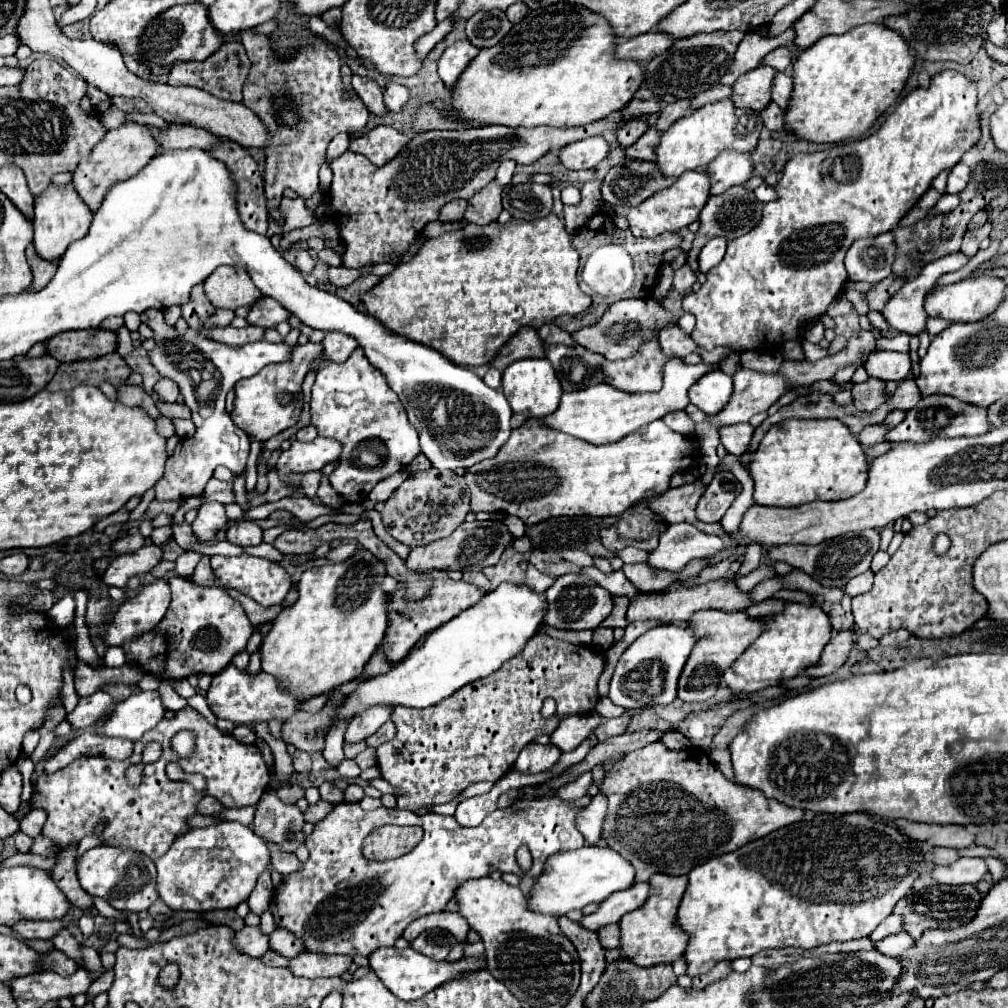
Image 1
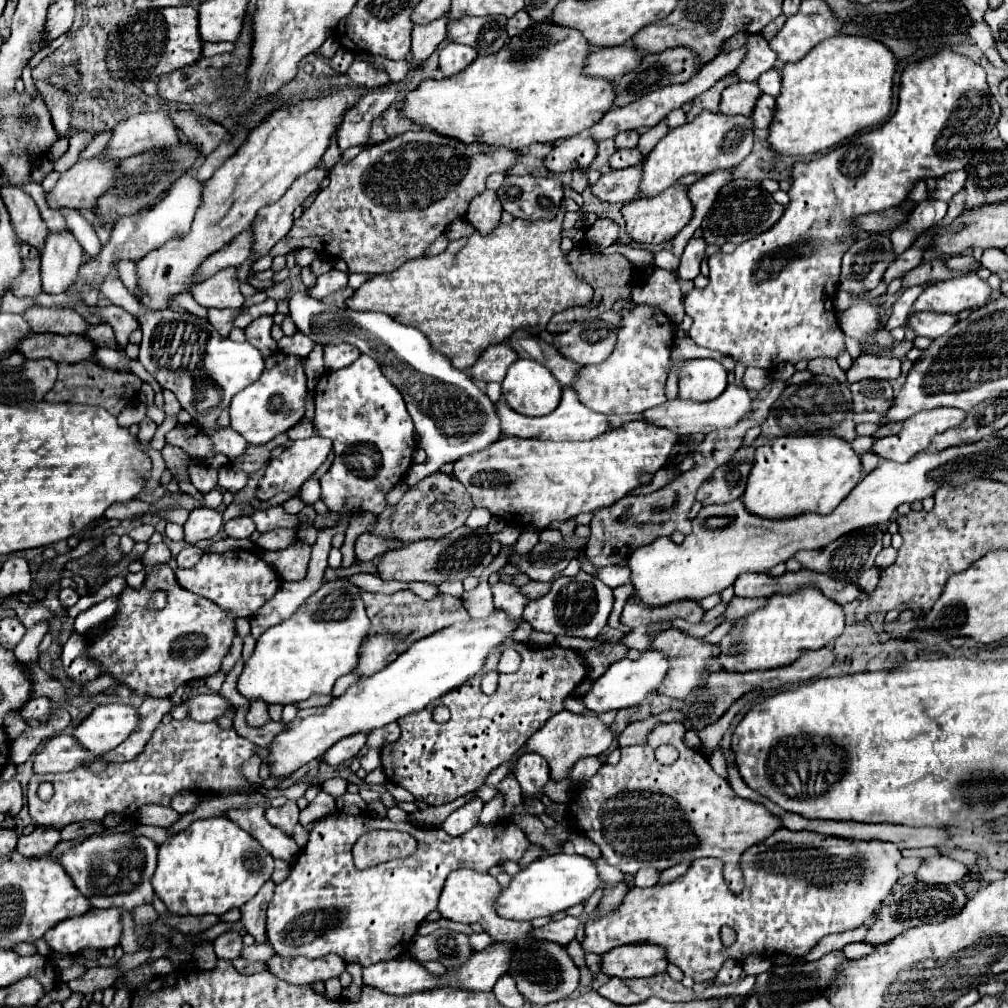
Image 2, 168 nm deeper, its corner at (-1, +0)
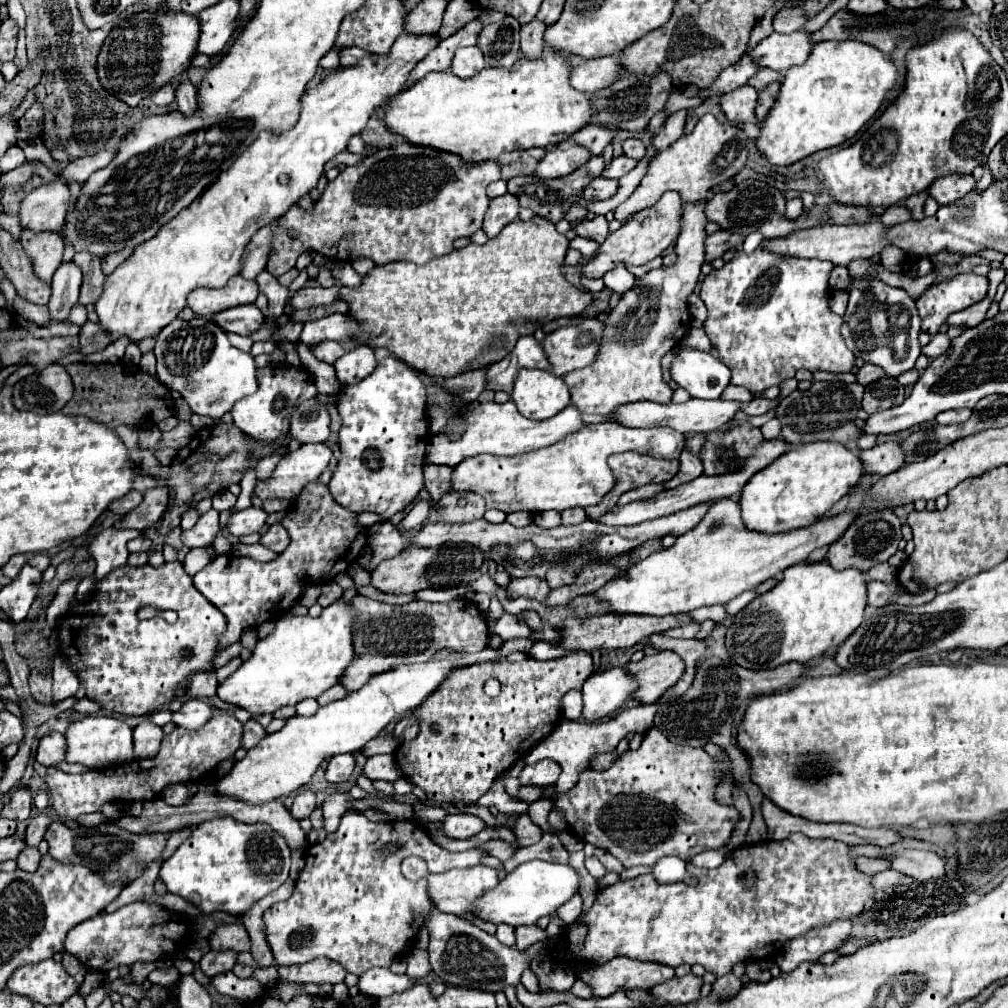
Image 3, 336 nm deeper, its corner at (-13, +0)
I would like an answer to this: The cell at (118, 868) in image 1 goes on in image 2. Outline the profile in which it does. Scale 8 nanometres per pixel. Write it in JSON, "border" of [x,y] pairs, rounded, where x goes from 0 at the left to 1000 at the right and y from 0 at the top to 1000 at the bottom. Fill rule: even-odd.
{"border":[[[106,826],[106,828],[92,828],[64,842],[59,850],[63,862],[70,868],[76,882],[90,894],[96,902],[120,900],[130,904],[142,896],[150,896],[152,880],[150,870],[156,860],[156,836],[132,826]],[[96,854],[96,860],[92,858]]]}

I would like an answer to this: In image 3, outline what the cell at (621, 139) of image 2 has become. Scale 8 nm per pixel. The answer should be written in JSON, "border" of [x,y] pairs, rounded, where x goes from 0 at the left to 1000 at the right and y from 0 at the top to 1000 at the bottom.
{"border":[[[624,136],[624,138],[620,138],[620,142],[618,142],[618,150],[620,150],[620,154],[622,156],[628,156],[628,158],[636,158],[638,154],[640,154],[640,142],[636,140],[636,138],[632,138],[632,136]]]}

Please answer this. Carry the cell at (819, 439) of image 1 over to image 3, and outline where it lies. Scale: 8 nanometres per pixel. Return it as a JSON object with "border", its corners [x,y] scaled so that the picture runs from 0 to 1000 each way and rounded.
{"border":[[[832,439],[791,441],[749,469],[735,487],[737,517],[745,527],[775,529],[801,523],[816,513],[854,475],[856,459],[850,449]]]}

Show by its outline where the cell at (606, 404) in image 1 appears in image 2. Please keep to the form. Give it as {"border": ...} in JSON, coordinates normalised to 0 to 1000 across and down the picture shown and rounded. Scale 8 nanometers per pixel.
{"border":[[[564,384],[559,386],[559,394],[557,394],[555,404],[549,410],[539,412],[539,414],[515,412],[515,410],[507,408],[507,404],[501,398],[493,398],[491,406],[497,416],[497,432],[499,434],[539,436],[539,438],[584,438],[584,436],[598,432],[598,428],[606,426],[604,420],[600,418],[600,412],[594,412],[594,410],[586,408],[584,404],[578,404],[578,400],[574,400],[574,394],[570,392],[570,388],[566,388]]]}

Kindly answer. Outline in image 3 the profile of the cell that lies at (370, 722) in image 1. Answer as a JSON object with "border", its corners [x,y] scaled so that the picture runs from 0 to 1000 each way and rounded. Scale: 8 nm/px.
{"border":[[[336,747],[326,755],[326,761],[322,765],[322,773],[336,777],[344,775],[352,763],[352,747]]]}

